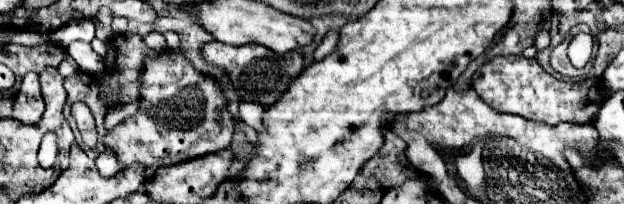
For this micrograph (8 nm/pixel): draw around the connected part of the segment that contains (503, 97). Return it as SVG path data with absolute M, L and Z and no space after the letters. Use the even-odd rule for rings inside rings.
M523 55L493 57L473 75L473 89L497 111L509 111L547 125L555 125L559 121L593 125L601 105L605 103L605 97L599 93L599 79L585 79L579 83L559 81L545 73L537 59L527 59Z

